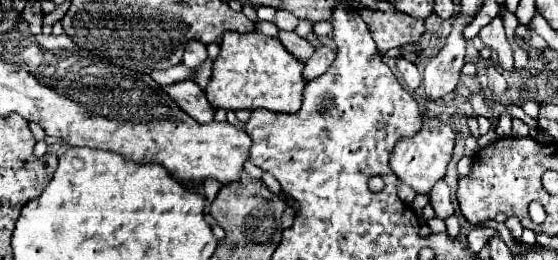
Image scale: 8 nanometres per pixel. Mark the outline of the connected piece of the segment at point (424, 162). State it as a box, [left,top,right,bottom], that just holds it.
[391,119,455,193]

